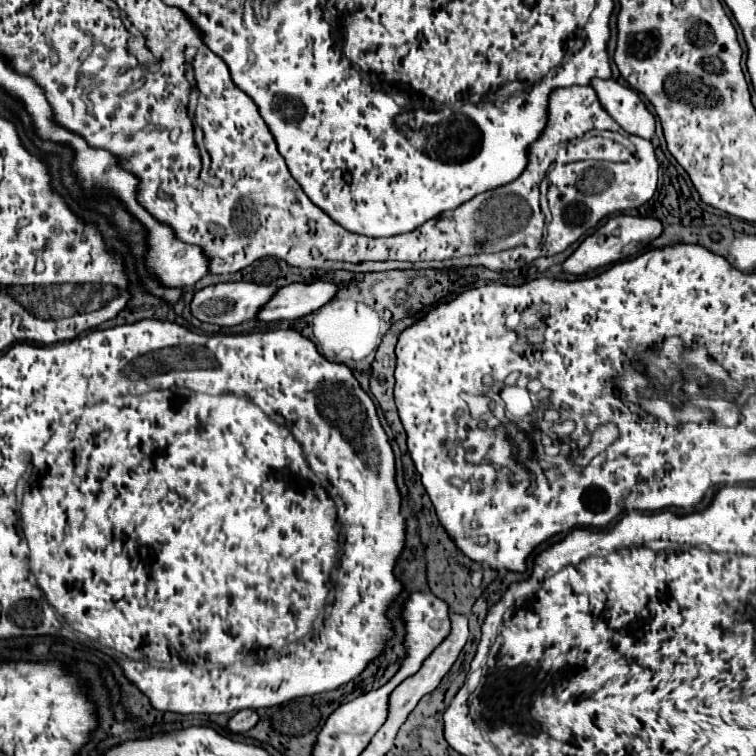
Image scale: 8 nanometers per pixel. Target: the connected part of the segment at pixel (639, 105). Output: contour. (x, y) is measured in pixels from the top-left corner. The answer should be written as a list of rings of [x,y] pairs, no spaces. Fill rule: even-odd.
[[[593,79],[593,89],[601,107],[631,135],[651,139],[655,135],[655,117],[647,111],[639,95],[619,85],[615,79]]]

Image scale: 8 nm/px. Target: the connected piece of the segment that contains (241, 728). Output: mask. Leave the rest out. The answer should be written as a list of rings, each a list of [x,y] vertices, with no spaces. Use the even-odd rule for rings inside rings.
[[[243,709],[243,711],[237,711],[229,721],[227,721],[227,729],[231,733],[245,733],[249,731],[255,723],[259,721],[257,713],[253,709]]]

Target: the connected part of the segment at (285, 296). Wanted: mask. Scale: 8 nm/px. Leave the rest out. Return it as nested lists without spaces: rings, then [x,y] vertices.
[[[329,281],[315,283],[291,283],[277,289],[277,295],[265,303],[263,311],[255,315],[259,321],[281,321],[281,319],[299,319],[309,313],[315,313],[319,307],[329,303],[337,293],[337,285]]]

